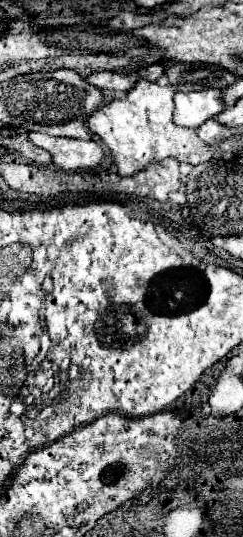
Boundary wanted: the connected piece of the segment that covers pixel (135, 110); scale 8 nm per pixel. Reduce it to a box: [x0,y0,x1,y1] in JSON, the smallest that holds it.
[90,79,222,177]

